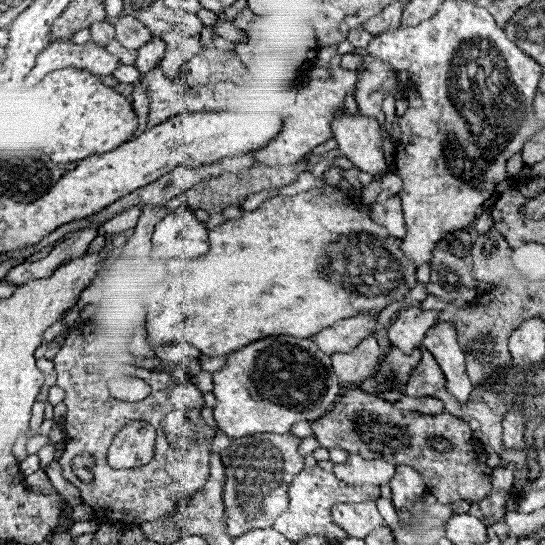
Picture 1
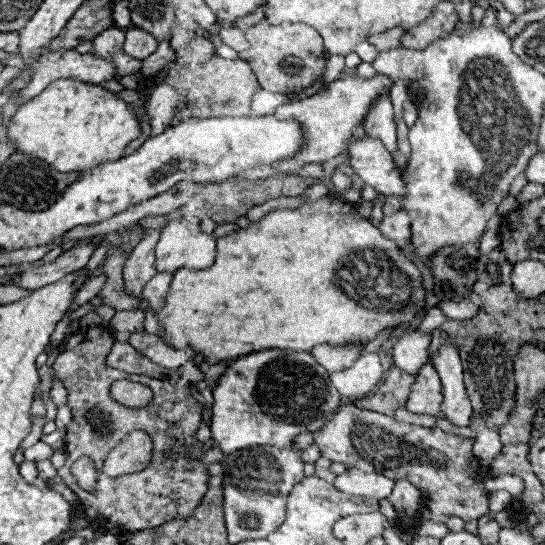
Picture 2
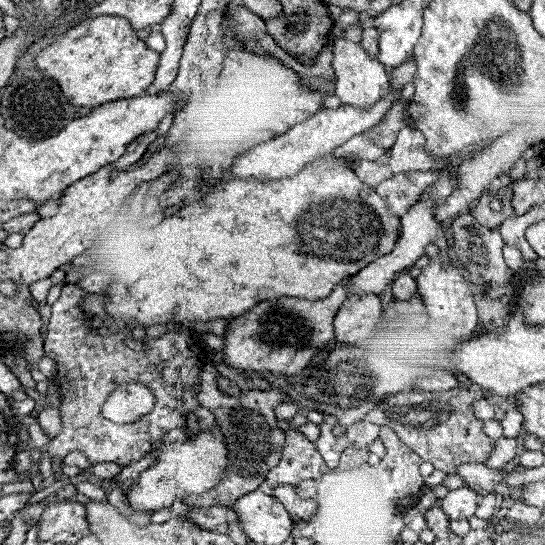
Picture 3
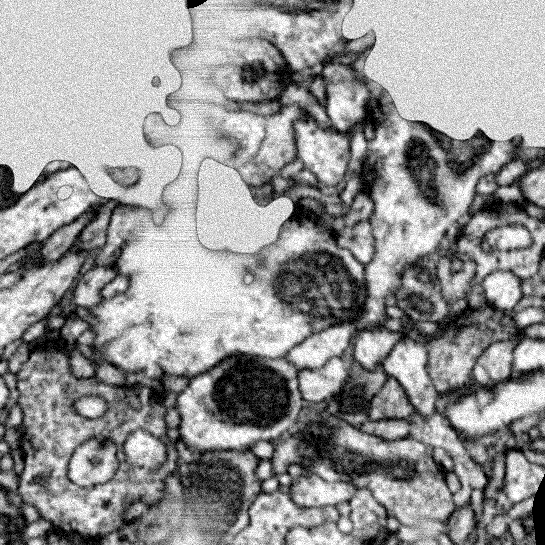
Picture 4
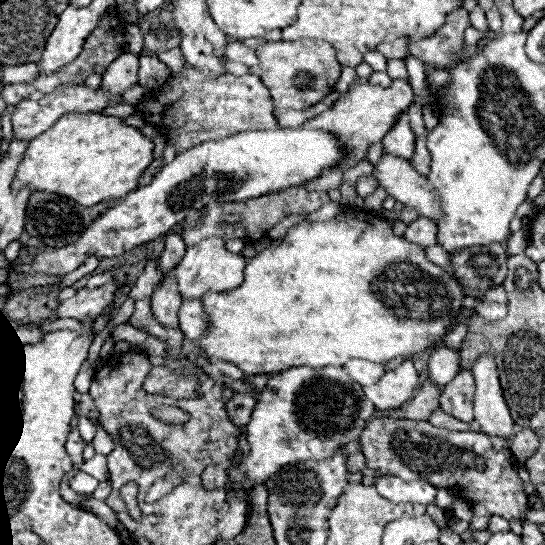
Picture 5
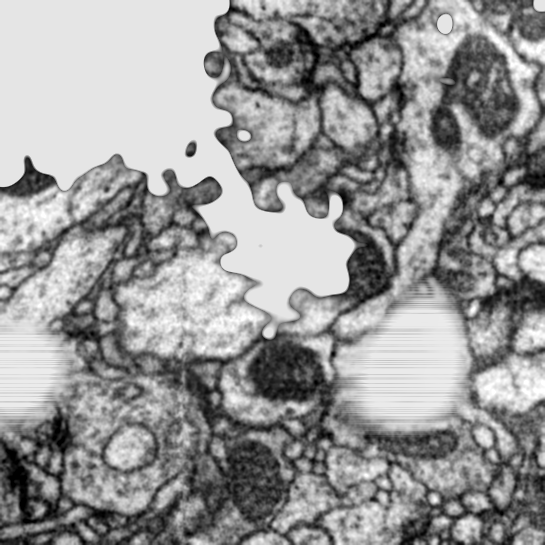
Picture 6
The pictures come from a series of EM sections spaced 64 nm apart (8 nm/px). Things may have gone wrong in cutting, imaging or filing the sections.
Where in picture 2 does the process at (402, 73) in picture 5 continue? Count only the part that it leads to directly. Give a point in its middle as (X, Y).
(479, 122)

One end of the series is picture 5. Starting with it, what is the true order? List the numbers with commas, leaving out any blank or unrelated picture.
5, 2, 1, 4, 6, 3

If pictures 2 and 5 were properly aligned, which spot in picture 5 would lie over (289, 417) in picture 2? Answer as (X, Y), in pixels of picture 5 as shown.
(326, 431)

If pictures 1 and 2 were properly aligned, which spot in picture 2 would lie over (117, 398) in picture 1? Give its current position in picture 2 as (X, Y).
(117, 406)

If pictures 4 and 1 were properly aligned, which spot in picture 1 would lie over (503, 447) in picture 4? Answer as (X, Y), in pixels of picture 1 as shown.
(541, 420)

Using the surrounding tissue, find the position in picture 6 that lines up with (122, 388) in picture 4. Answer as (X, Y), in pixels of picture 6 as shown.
(158, 371)

